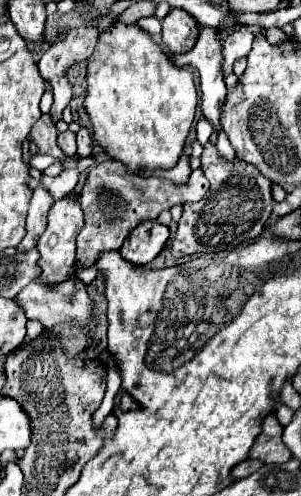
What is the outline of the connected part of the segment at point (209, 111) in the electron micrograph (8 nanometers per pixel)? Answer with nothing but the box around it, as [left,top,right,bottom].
[171,28,225,130]

